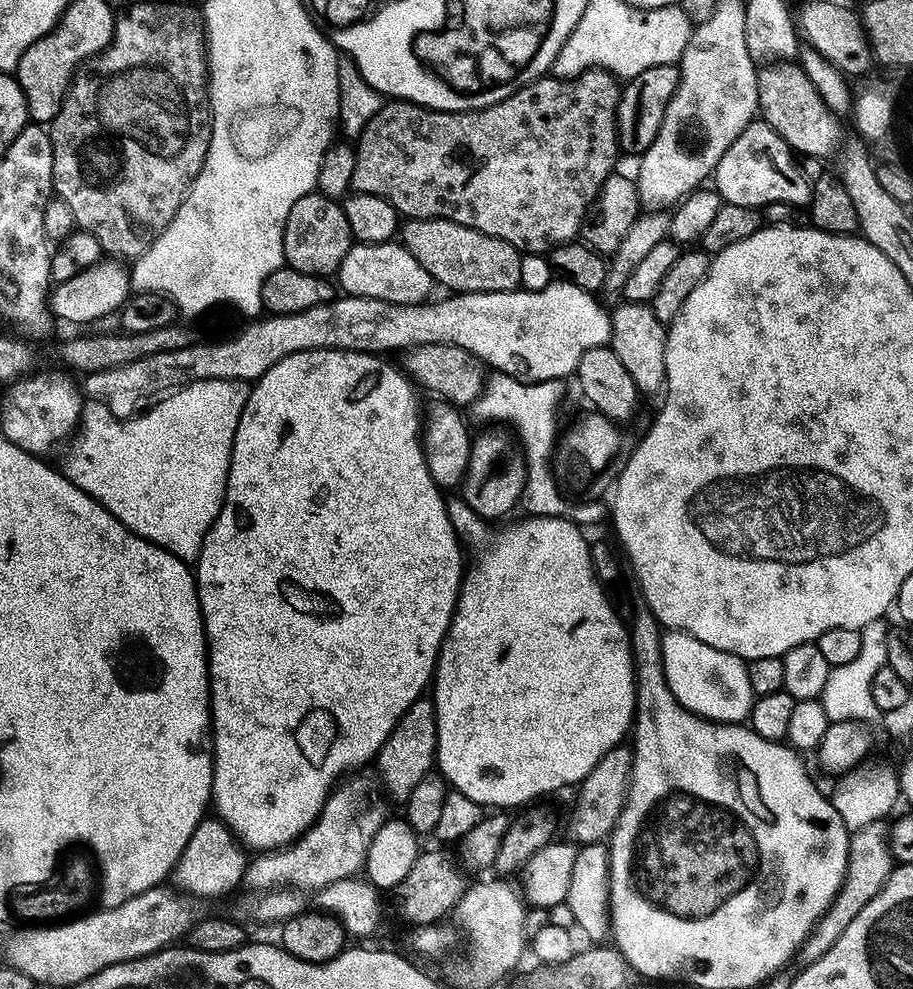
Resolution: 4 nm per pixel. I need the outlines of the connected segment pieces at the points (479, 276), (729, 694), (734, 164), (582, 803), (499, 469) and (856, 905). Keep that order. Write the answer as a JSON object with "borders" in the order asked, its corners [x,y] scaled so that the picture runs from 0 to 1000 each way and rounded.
{"borders":[[[[447,220],[437,232],[436,243],[445,253],[449,253],[449,257],[453,257],[453,261],[458,261],[479,288],[487,287],[496,296],[548,295],[570,291],[567,265],[572,257],[550,241],[533,239],[496,222]]],[[[735,636],[724,642],[723,664],[731,692],[740,708],[749,716],[756,717],[763,724],[783,728],[784,731],[814,731],[818,727],[828,703],[821,692],[818,670],[811,663],[802,662],[795,658],[786,658],[784,654],[760,645],[752,639]]],[[[825,120],[823,125],[800,144],[791,156],[782,175],[782,193],[790,203],[804,208],[836,211],[840,206],[885,208],[888,204],[887,184],[880,176],[873,159],[858,140],[836,121]]],[[[678,752],[669,756],[651,775],[634,794],[633,811],[622,833],[621,845],[628,852],[642,854],[663,850],[679,825],[680,815],[687,805],[691,788],[692,758],[689,753]]],[[[530,437],[517,445],[513,473],[506,486],[506,504],[528,524],[552,522],[561,513],[571,509],[577,471],[574,455],[560,443],[552,437]]],[[[958,829],[939,838],[929,850],[928,882],[920,896],[920,900],[909,917],[901,923],[897,932],[889,938],[881,953],[876,956],[872,971],[877,978],[890,975],[905,961],[909,961],[922,946],[931,932],[940,926],[944,917],[949,916],[962,900],[973,890],[979,877],[979,867],[973,854],[975,835],[972,830]]]]}

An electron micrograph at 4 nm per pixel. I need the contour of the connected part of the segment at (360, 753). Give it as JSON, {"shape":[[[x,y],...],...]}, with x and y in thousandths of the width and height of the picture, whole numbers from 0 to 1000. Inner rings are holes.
{"shape":[[[350,352],[335,354],[326,358],[318,358],[300,370],[291,374],[285,383],[275,389],[272,405],[263,420],[258,438],[254,444],[254,466],[250,468],[250,490],[245,496],[245,510],[241,514],[239,524],[228,534],[223,547],[219,553],[219,562],[212,567],[212,581],[215,584],[215,600],[219,606],[219,620],[223,626],[223,646],[228,648],[228,698],[230,701],[230,751],[232,753],[232,807],[235,824],[253,837],[258,848],[276,859],[304,858],[319,853],[330,842],[342,833],[355,816],[355,811],[364,801],[366,794],[378,783],[384,782],[401,768],[406,769],[416,759],[418,750],[432,738],[432,734],[440,726],[448,714],[455,708],[461,707],[460,700],[470,695],[478,677],[478,663],[482,660],[482,650],[485,649],[491,634],[495,628],[495,621],[499,617],[499,605],[504,601],[506,583],[510,577],[510,566],[504,563],[502,539],[496,534],[491,523],[491,511],[483,494],[473,485],[471,475],[464,466],[461,453],[462,408],[456,405],[452,385],[446,376],[435,373],[419,359],[403,355],[381,355],[372,352]]]}

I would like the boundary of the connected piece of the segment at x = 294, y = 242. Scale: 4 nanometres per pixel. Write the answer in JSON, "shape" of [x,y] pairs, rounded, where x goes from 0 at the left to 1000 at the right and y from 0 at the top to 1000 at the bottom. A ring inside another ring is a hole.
{"shape":[[[343,192],[326,200],[322,208],[318,208],[318,216],[313,216],[311,221],[311,266],[314,270],[331,277],[363,280],[371,276],[375,261],[379,261],[387,246],[376,205],[365,199]]]}

